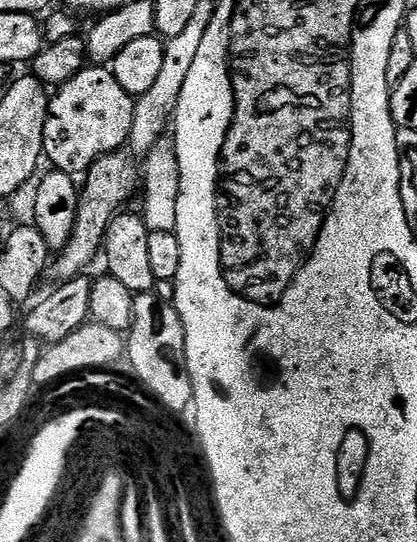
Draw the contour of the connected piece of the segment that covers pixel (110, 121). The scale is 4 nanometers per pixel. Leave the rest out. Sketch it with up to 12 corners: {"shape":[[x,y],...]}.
{"shape":[[88,65],[48,100],[43,158],[80,177],[129,142],[136,99]]}

